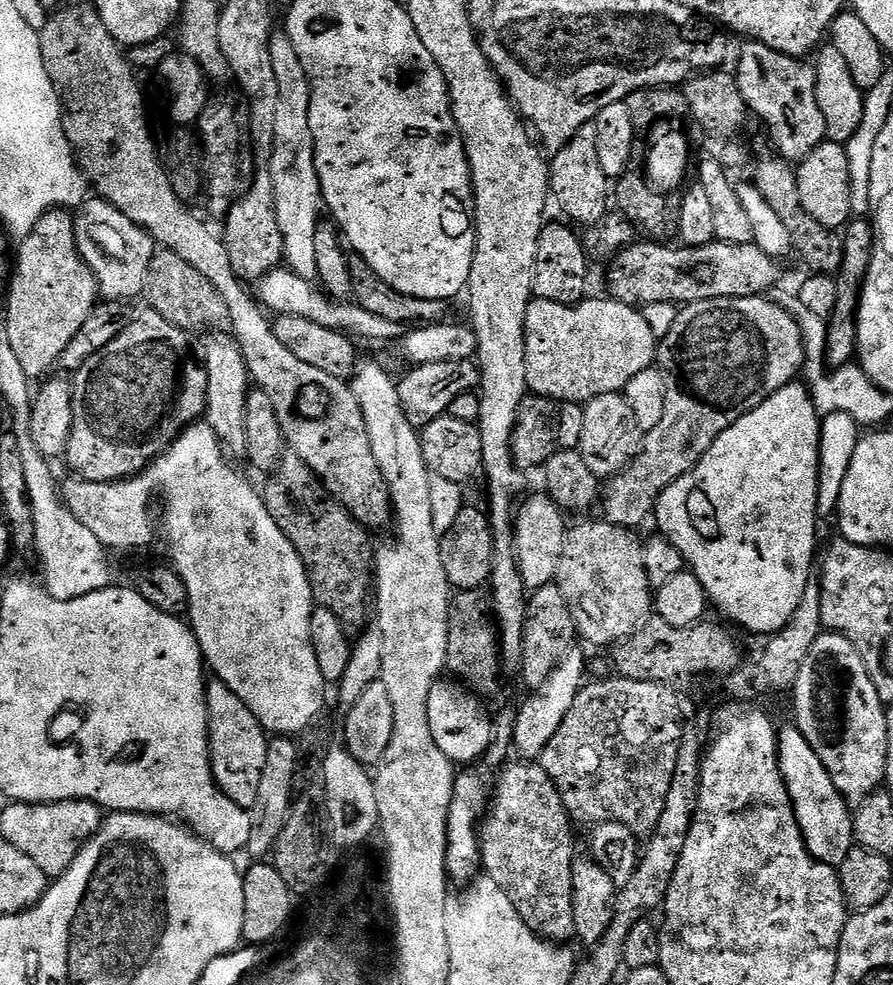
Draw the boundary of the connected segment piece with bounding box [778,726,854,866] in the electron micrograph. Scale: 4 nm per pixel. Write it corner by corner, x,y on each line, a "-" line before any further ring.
795,726
781,727
778,732
780,741
780,769
792,799
792,805
798,818
798,826
804,835
808,852
823,864
839,866
846,862
854,846
852,834
853,813
850,805
844,801
842,794
834,786
822,758
806,742
806,738

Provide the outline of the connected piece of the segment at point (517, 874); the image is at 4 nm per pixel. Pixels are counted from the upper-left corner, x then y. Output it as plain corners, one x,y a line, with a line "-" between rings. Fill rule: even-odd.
536,762
509,763
499,775
494,799
482,828
480,854
482,868
487,876
514,902
514,910
530,926
533,932
549,942
568,942
576,934
574,926
574,902
572,901
572,862
577,859
576,840
572,837
574,821
562,802
562,794

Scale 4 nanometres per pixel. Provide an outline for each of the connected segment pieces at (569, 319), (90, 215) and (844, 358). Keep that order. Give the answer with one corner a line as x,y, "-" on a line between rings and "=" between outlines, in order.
539,298
533,299
526,312
526,370
528,387
535,395
548,396
557,402
584,404
611,392
623,393
634,374
653,367
656,361
658,338
647,315
639,307
623,304
611,298
585,298
579,304
559,304
=
103,198
89,199
79,209
76,221
76,245
88,269
96,276
98,292
104,300
131,301
145,291
150,262
158,248
151,236
138,227
122,210
=
856,218
843,229
844,262
839,272
835,273
838,282
838,303
834,306
834,314
827,320
826,360
829,365
839,366
853,363
858,353
858,318
860,314
860,296
864,293
870,262
876,246
876,229
867,219

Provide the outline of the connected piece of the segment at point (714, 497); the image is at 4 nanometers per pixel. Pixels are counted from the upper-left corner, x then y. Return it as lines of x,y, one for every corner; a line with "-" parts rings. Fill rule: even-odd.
793,382
788,384
778,394
766,398
758,410
750,410
730,430
726,430
714,442
714,446
705,456
696,463
696,469
674,482
660,495
660,501
656,503
654,524
657,524
659,535
669,540
672,545
684,555
684,563
702,582
709,601
724,616
729,616
736,624
741,624
748,632
757,632
763,638
771,637
781,632
794,618
794,612
802,602
806,590
813,583
812,563
816,560
816,524
818,524
818,492
819,492
819,452
820,452
820,428
822,417
816,411
816,401
812,399
812,393
803,383

